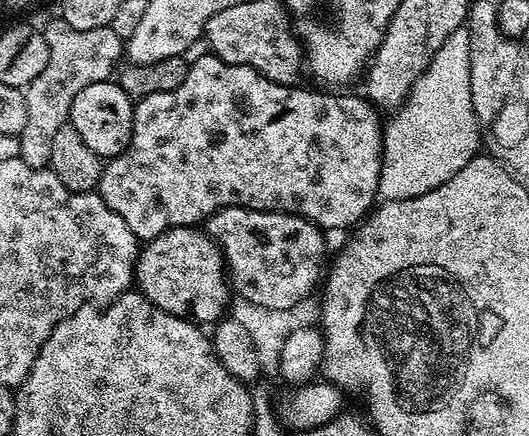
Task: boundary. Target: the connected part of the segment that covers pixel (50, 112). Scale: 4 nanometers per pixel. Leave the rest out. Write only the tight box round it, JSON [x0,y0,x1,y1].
[19,19,123,169]

